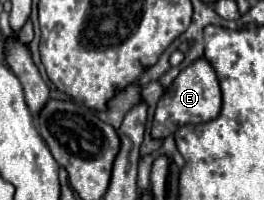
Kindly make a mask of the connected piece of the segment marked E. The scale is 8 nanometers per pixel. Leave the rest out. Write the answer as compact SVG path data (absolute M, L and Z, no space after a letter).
M197 59L195 63L191 63L189 67L185 67L179 73L179 77L173 81L173 85L159 99L151 137L165 139L165 137L173 135L181 125L207 123L207 121L215 119L215 115L219 115L219 111L221 111L221 89L219 89L217 75L207 59Z

